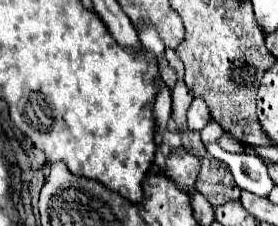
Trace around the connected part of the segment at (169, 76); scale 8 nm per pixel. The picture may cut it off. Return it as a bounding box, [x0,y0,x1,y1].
[158,57,176,87]

